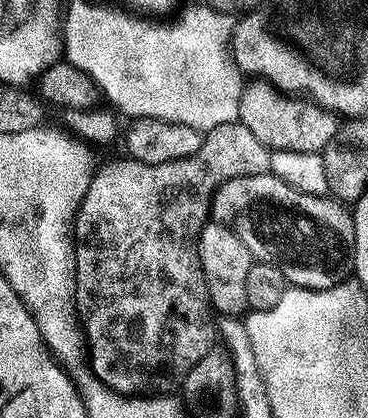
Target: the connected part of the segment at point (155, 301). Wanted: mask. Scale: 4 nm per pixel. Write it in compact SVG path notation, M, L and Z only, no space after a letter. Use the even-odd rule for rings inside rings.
M240 120L223 123L221 126L208 130L204 134L201 145L195 153L183 159L175 159L171 163L139 163L132 159L125 161L109 161L97 169L97 174L86 184L85 194L81 205L77 209L77 216L73 218L71 226L71 272L73 274L73 303L77 311L77 320L83 334L83 345L87 350L87 364L101 382L108 389L126 395L153 395L158 391L173 391L181 384L181 380L191 371L191 367L209 352L211 342L211 309L207 304L206 294L199 284L199 266L195 238L201 232L201 226L206 224L211 213L213 193L223 183L231 179L239 179L243 175L259 175L269 172L270 150L265 148Z

